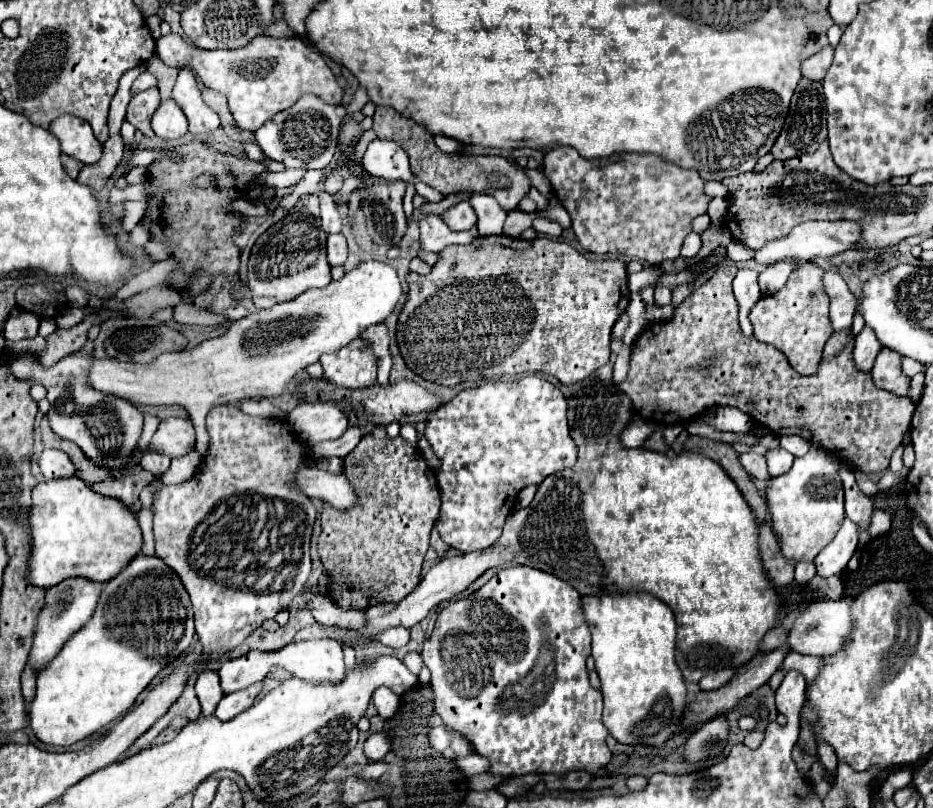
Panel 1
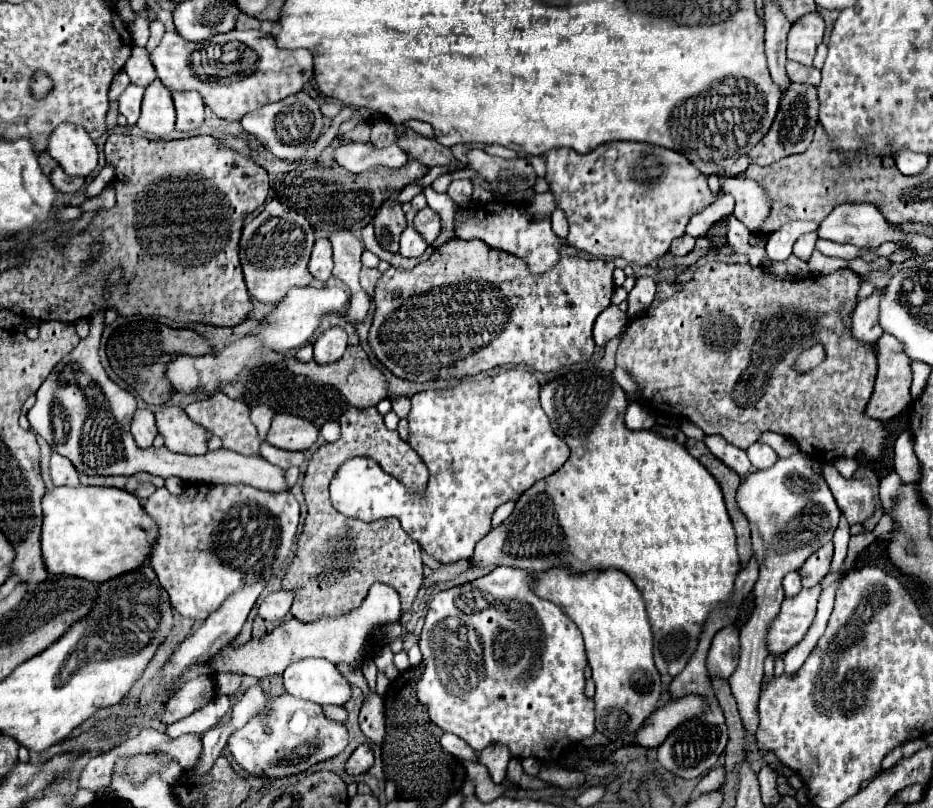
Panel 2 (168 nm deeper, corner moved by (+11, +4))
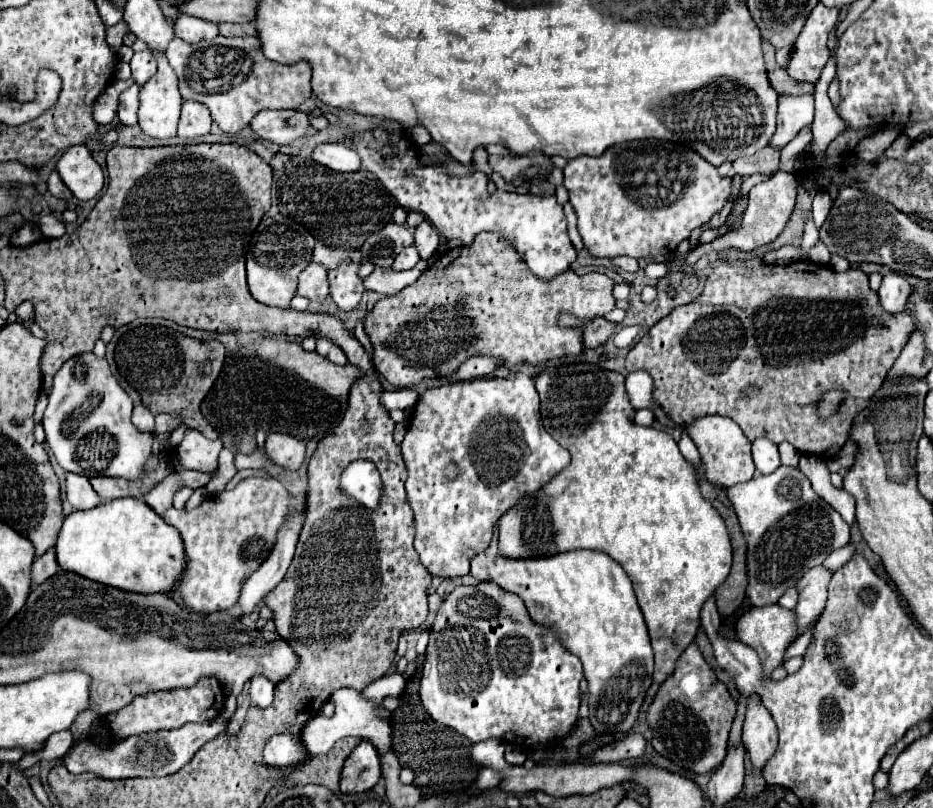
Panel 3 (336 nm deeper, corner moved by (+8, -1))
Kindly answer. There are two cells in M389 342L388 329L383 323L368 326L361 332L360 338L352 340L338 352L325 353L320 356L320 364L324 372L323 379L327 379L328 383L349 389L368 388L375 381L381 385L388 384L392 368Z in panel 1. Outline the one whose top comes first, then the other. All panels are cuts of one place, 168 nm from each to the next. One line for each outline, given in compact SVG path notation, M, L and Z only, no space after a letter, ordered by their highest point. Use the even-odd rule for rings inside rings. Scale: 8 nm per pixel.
M383 323L368 326L361 332L360 338L368 341L377 360L377 380L381 385L386 385L390 381L390 370L392 368L392 356L389 349L388 329Z
M357 338L346 344L338 352L320 356L328 383L349 389L363 389L377 380L378 364L368 341Z

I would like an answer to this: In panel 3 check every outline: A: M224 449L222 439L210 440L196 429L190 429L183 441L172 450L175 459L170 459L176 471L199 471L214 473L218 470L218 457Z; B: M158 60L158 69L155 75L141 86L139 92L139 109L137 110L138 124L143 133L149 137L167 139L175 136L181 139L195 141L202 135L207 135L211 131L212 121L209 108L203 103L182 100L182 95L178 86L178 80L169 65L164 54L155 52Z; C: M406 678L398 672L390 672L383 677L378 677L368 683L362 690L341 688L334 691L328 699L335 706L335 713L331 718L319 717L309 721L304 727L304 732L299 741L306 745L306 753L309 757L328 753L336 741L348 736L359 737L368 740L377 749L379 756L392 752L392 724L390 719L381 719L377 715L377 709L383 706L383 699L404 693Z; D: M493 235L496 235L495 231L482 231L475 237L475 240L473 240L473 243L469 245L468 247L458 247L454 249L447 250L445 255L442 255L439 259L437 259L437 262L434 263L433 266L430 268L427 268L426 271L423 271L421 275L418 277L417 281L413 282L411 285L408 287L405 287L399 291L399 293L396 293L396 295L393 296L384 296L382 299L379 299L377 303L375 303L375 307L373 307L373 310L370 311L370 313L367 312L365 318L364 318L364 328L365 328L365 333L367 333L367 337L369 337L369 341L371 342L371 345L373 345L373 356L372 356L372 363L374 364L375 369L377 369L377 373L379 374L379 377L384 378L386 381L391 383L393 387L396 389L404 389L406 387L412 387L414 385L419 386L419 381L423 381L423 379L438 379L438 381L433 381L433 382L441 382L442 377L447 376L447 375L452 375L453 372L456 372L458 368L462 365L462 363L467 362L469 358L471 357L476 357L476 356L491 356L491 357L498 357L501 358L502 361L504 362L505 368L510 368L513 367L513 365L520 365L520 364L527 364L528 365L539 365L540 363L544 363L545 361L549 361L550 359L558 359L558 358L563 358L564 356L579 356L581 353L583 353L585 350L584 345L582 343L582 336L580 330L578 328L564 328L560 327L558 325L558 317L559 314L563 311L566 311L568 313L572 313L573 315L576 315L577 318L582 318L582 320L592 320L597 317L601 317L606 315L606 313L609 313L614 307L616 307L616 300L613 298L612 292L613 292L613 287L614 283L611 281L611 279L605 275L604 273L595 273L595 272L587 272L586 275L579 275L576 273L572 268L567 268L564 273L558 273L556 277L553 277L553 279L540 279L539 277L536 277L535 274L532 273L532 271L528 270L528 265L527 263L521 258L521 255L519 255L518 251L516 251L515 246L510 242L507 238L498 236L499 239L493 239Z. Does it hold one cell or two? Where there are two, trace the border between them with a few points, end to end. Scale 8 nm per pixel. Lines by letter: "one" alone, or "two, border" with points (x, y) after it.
A: one
B: two, border (182, 100), (177, 124), (178, 134)
C: one
D: one

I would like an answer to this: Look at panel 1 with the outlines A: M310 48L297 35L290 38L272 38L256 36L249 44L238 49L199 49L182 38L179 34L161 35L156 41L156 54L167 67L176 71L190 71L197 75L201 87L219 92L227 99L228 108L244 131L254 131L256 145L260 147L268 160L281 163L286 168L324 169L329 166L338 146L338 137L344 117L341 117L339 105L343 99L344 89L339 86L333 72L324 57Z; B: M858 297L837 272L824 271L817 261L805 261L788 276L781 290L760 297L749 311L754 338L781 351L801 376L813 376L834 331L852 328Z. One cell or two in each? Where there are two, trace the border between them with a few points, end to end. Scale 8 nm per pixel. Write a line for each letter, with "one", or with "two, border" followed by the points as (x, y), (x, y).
A: two, border (332, 104), (313, 93), (305, 92), (287, 109), (278, 111), (254, 131)
B: two, border (824, 271), (821, 280), (828, 295), (829, 320), (834, 330)

